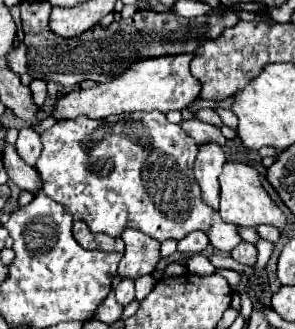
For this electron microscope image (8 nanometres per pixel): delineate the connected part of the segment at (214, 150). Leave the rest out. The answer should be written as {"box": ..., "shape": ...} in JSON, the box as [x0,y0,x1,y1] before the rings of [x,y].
{"box":[195,144,225,210],"shape":[[[217,144],[199,146],[195,160],[195,178],[201,188],[201,198],[213,210],[219,210],[219,174],[225,164],[225,154]]]}

